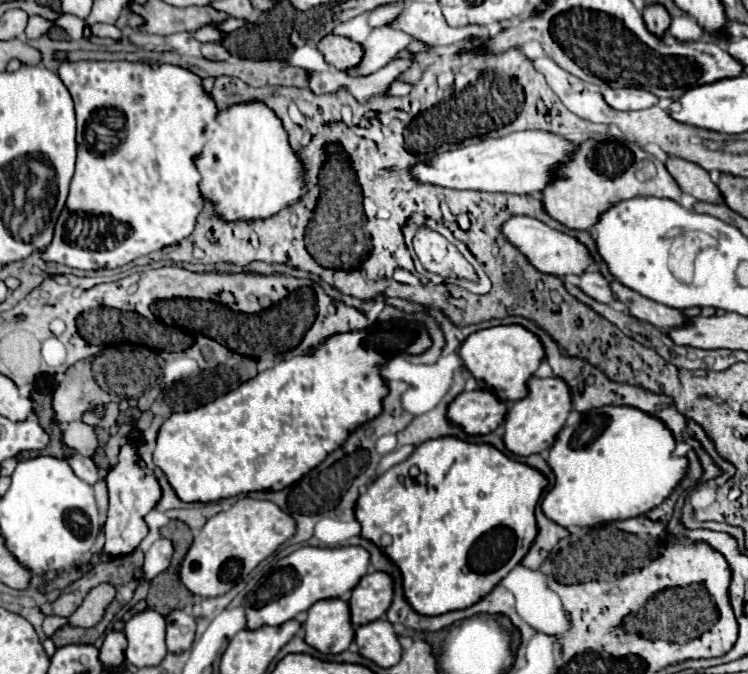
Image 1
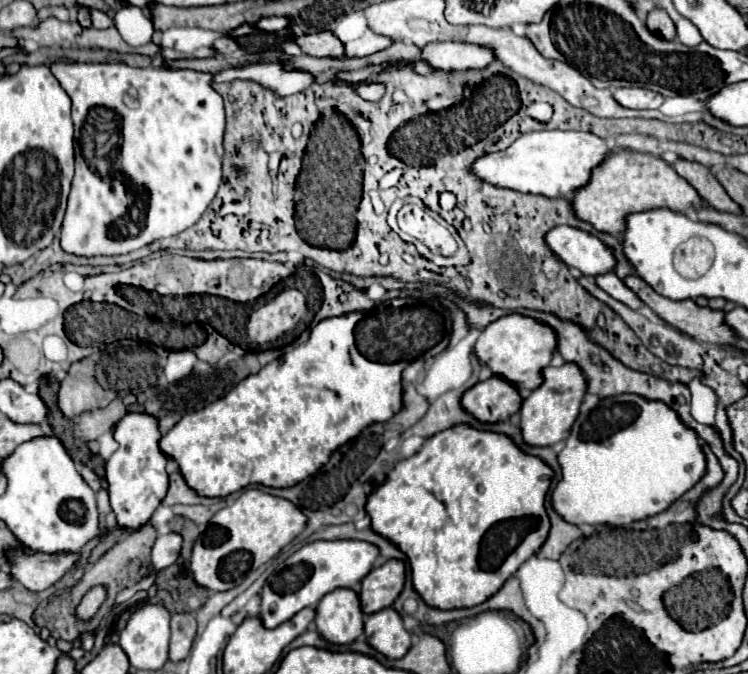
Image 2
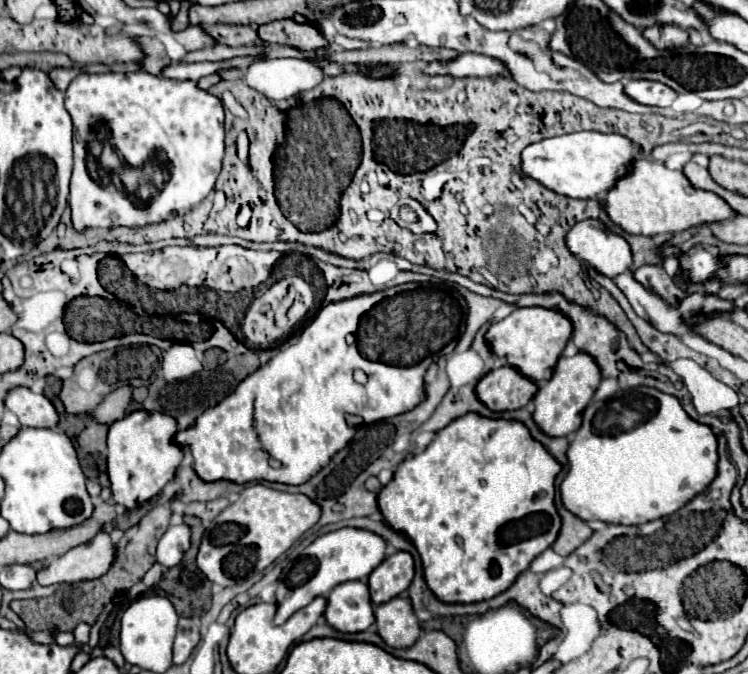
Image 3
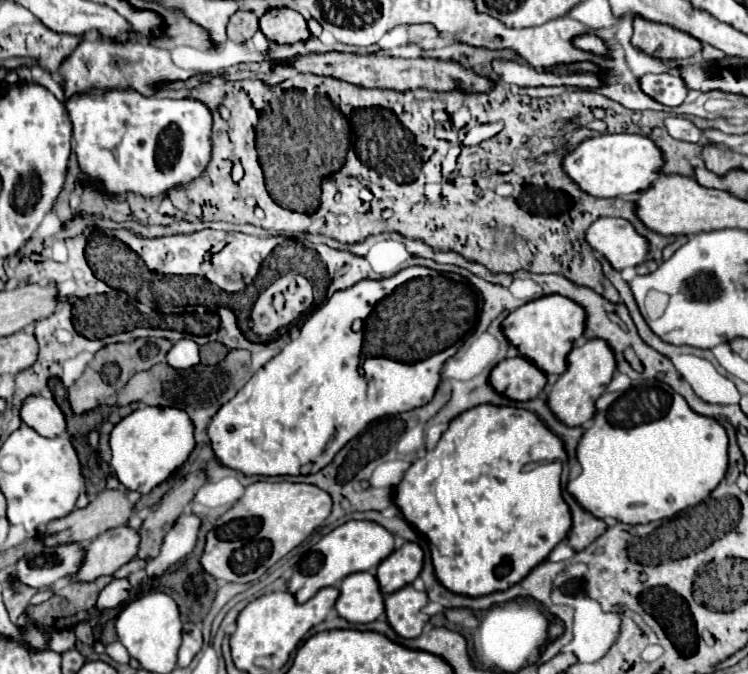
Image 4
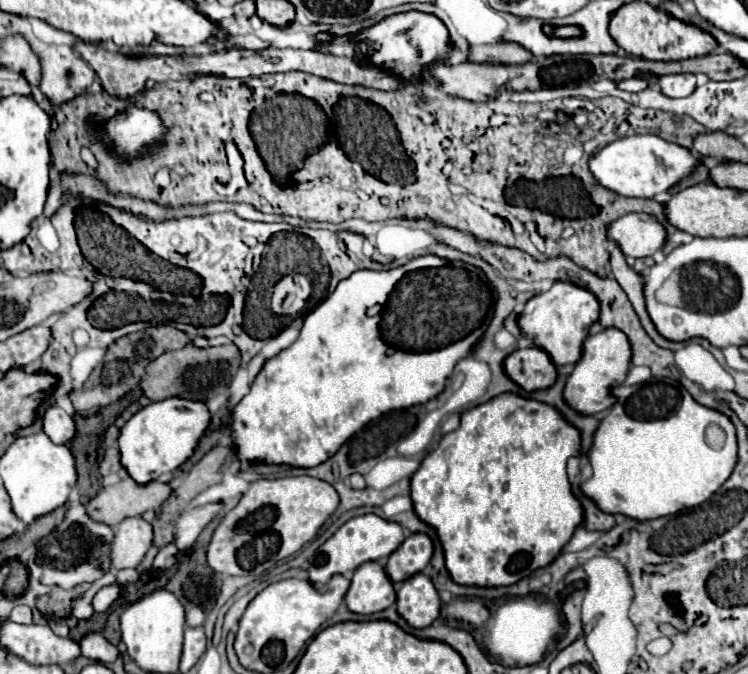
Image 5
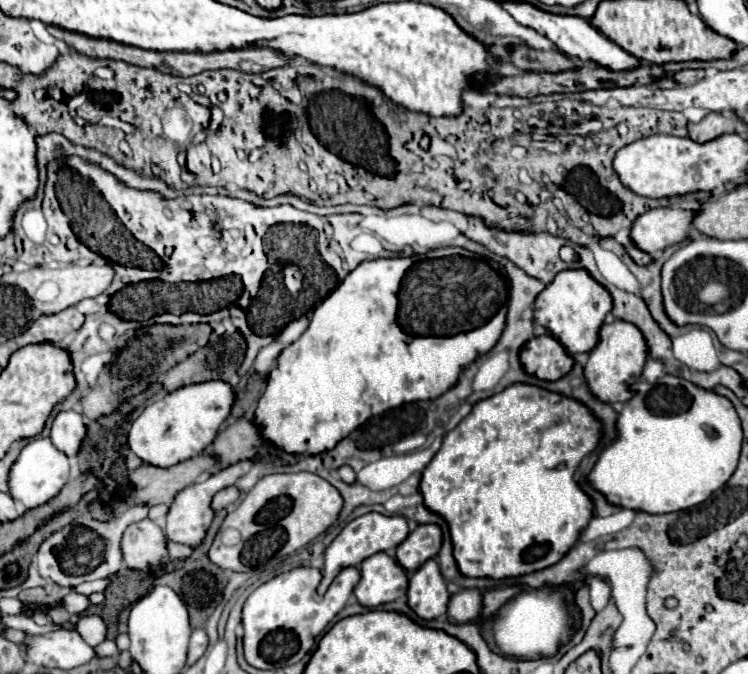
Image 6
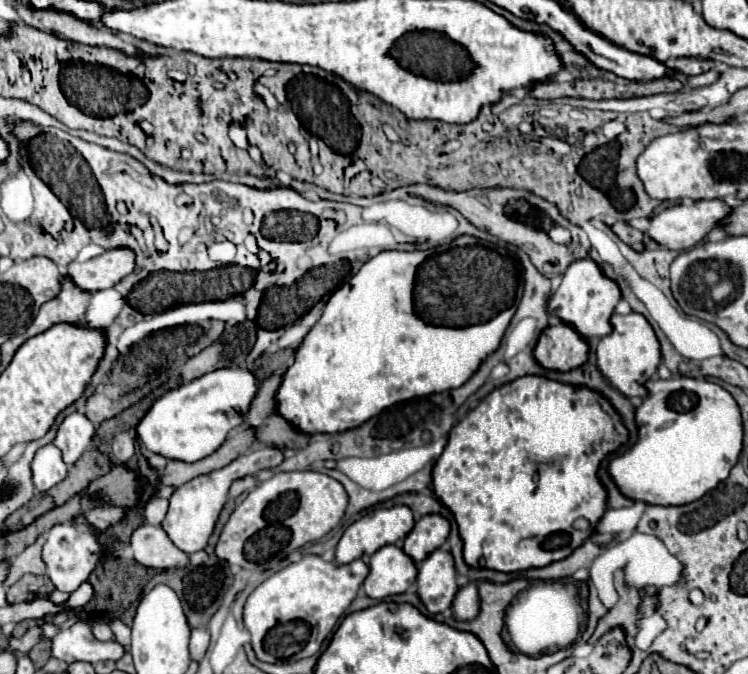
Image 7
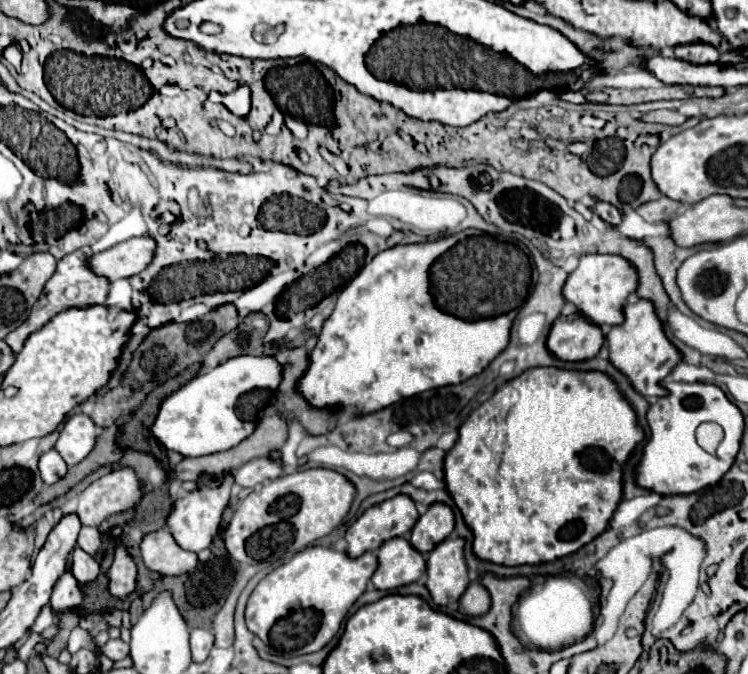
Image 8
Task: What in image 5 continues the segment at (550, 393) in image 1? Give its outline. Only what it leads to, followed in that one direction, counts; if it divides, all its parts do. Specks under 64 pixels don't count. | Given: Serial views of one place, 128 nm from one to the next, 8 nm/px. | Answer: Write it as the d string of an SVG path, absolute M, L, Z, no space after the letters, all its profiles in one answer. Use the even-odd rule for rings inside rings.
M606 328L598 334L588 336L586 342L584 342L582 358L576 364L574 372L568 376L566 390L564 390L566 402L582 414L598 414L598 412L610 408L616 402L616 396L612 394L612 388L620 386L626 380L630 360L632 360L630 340L622 330Z

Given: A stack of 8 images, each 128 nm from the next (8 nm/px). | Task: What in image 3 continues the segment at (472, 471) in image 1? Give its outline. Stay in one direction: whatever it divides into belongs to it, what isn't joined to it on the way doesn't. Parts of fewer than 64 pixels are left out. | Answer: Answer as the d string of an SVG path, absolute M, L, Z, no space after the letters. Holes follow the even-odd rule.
M468 412L464 416L460 416L460 420L452 420L452 424L448 424L448 428L442 428L436 436L436 440L432 440L424 452L416 454L416 456L410 456L406 458L398 470L396 470L396 476L394 480L380 490L378 494L378 504L380 504L380 512L384 514L386 518L386 524L392 526L394 530L406 534L416 550L420 552L420 558L422 558L422 566L424 566L424 578L426 578L426 584L430 586L430 590L442 600L442 602L450 602L450 604L470 604L470 602L482 602L482 600L490 600L494 596L498 596L500 592L508 590L514 580L518 578L518 574L522 574L524 570L528 570L530 562L540 554L544 552L546 548L550 548L560 532L560 526L562 526L562 520L560 520L560 514L556 510L556 504L554 504L554 496L556 496L556 488L554 488L554 480L556 480L556 474L562 470L560 462L538 442L530 436L530 430L518 422L518 420L504 420L504 418L486 418L486 416L480 416L476 412Z

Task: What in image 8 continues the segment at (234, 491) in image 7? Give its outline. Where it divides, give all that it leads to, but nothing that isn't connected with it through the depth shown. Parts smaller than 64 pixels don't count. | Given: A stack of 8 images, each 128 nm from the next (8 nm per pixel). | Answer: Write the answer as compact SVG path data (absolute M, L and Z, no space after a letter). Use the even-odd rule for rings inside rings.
M268 456L262 458L254 458L248 464L244 464L242 468L238 468L234 472L234 480L236 484L244 486L244 488L254 488L256 484L262 484L264 480L274 480L278 476L282 476L284 468L280 460L272 460Z

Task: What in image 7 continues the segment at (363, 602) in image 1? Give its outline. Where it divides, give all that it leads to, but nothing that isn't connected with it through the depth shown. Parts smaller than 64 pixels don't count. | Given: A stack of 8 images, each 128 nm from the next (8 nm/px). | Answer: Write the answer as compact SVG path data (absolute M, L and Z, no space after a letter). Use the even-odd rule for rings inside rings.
M440 514L422 516L412 532L404 540L404 552L414 558L414 562L424 560L430 552L440 548L450 534L450 522Z

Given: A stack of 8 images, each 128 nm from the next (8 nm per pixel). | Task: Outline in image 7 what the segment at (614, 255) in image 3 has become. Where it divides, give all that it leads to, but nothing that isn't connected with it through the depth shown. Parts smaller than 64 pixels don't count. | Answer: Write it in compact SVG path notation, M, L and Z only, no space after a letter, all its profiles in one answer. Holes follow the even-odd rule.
M698 200L698 202L678 204L678 206L666 208L664 212L660 212L658 216L652 218L652 226L648 230L648 236L652 240L656 240L658 244L662 244L664 248L690 250L700 240L704 240L710 230L714 230L716 226L720 226L720 222L726 216L730 216L730 212L732 212L732 206L728 206L724 200Z

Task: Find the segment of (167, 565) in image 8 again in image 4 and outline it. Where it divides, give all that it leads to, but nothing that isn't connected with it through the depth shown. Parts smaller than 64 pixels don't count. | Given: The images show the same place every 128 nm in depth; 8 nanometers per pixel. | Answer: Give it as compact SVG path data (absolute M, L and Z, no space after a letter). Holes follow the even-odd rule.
M118 526L96 536L86 546L86 560L74 580L90 582L98 576L116 572L138 554L138 544L140 534L130 526Z

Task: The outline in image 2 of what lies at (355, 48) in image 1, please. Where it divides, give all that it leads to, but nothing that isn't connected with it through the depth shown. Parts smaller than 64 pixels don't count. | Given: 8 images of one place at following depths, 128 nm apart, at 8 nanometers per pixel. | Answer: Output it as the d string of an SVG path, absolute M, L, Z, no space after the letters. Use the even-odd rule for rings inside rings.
M318 32L318 34L302 34L292 36L292 42L298 44L308 56L332 56L338 58L344 54L342 42L332 32Z

